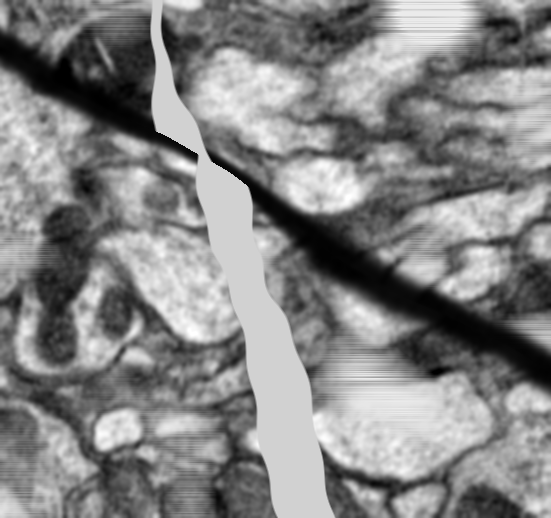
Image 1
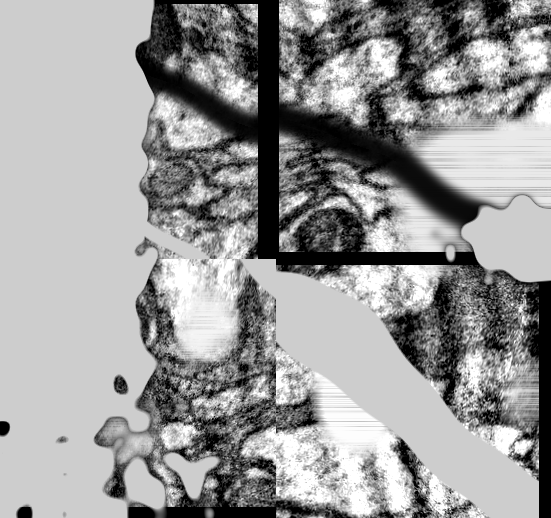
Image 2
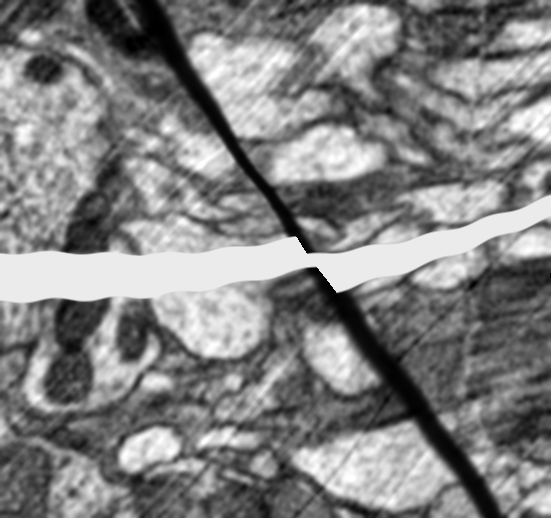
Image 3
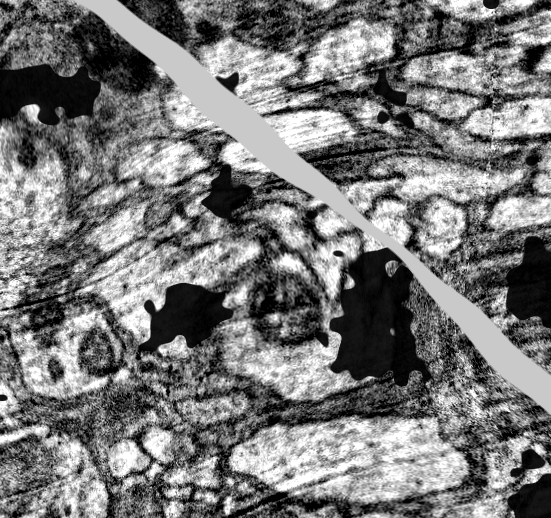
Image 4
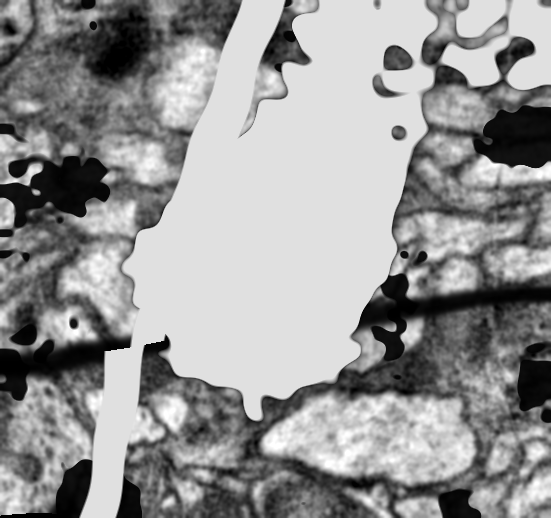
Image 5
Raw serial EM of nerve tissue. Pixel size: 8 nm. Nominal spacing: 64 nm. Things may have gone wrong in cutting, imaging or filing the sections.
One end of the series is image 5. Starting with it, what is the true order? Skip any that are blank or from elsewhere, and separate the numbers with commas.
5, 4, 2, 1, 3

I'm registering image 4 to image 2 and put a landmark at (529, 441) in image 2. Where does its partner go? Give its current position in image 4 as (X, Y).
(548, 447)

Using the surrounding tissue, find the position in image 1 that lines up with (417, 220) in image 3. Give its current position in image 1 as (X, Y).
(444, 242)

